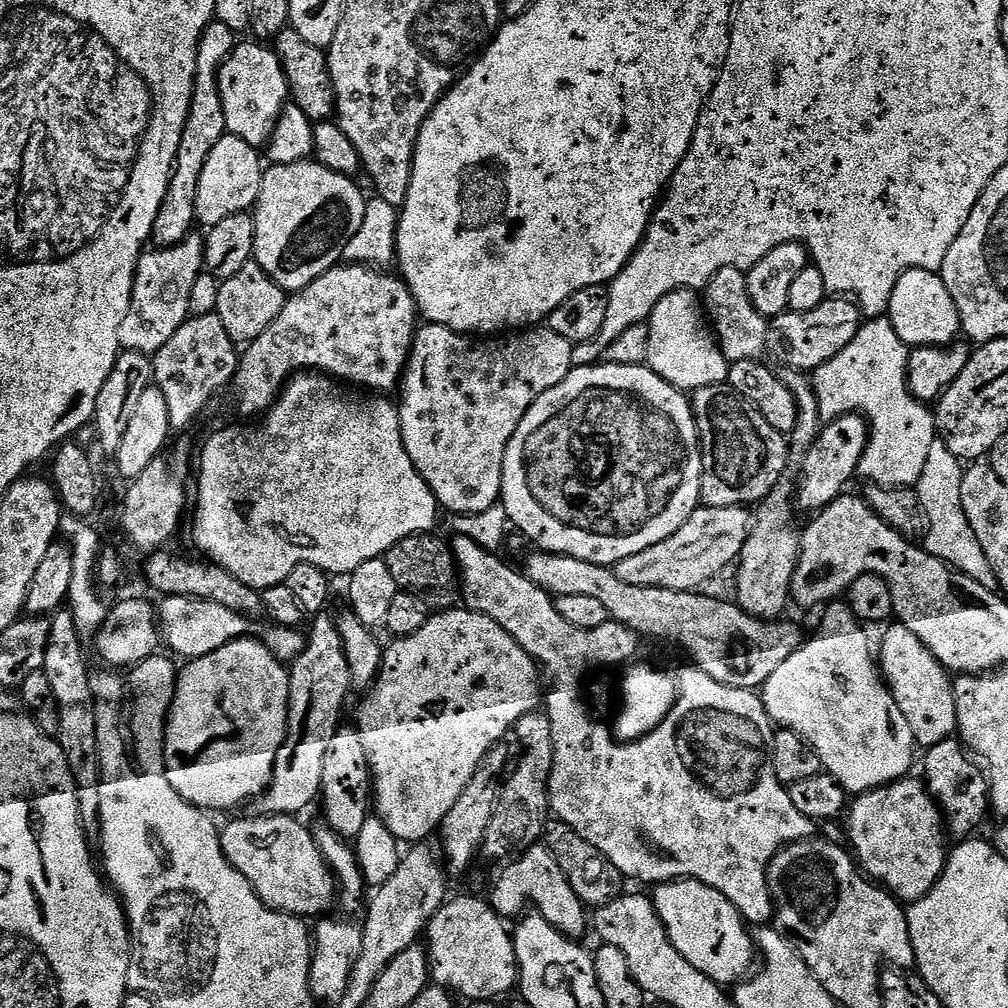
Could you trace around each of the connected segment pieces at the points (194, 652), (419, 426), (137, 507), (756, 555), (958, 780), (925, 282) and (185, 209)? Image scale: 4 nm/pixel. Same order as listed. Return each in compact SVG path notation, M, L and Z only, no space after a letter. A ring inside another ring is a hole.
M165 596L158 604L158 632L168 643L169 653L177 652L184 656L185 661L197 660L222 646L226 646L231 640L243 640L249 621L242 613L220 606L213 600L203 600L196 596L180 597Z
M425 323L423 326L417 327L416 336L412 339L412 352L408 356L408 363L404 366L402 383L398 388L402 442L406 446L406 454L410 454L410 462L414 462L418 474L436 496L437 505L441 509L449 508L452 514L468 516L482 514L483 511L498 504L501 499L504 459L510 438L514 438L514 430L518 430L518 422L522 422L526 410L530 410L534 401L542 394L546 394L546 390L558 386L558 382L562 382L562 378L566 378L572 371L573 347L573 344L566 338L554 334L546 326L537 327L535 330L520 330L515 334L505 335L503 338L469 338L467 335L450 330L441 324Z
M184 440L178 441L177 444L174 445L172 449L171 448L172 448L172 445L163 454L161 454L159 456L156 456L154 458L154 462L150 462L150 466L146 466L146 470L142 470L142 474L138 474L138 478L136 480L131 481L131 483L129 483L127 485L128 493L126 493L125 496L124 496L124 514L120 518L122 528L125 532L127 538L138 549L146 550L145 552L157 551L158 549L161 549L165 545L163 543L168 541L173 536L174 532L177 530L178 524L180 522L180 514L184 510L184 498L186 496L185 489L187 488L187 486L188 486L188 489L189 489L189 486L190 486L190 480L189 480L189 484L188 484L188 470L191 468L191 466L192 466L192 469L193 469L193 466L194 466L194 462L193 462L194 452L191 452L187 442L184 441Z
M781 482L755 509L740 558L736 566L737 607L756 619L773 621L789 605L790 592L797 559L800 557L800 532L794 526L797 509L794 507L794 488Z
M956 738L938 742L923 755L925 776L923 779L926 781L928 791L940 806L947 831L951 835L953 832L954 835L960 836L956 838L971 837L975 833L972 831L983 822L984 815L989 815L990 812L988 777L985 769L965 751L961 741Z
M912 268L899 276L891 292L887 319L904 344L913 347L947 347L961 333L960 315L954 298L939 273Z
M218 22L209 24L207 30L202 34L198 42L198 62L196 63L196 77L194 78L194 90L192 91L192 101L190 110L186 118L186 126L182 130L182 142L178 146L176 155L176 165L172 167L172 181L168 183L168 193L158 210L158 216L152 226L151 239L157 240L155 243L160 246L177 244L185 236L193 231L192 224L196 220L196 191L198 190L198 178L202 174L202 166L210 154L210 150L226 134L226 118L222 114L222 98L220 97L220 87L218 78L220 77L220 67L226 62L226 58L236 48L238 43L237 33L230 30L230 26L222 26Z

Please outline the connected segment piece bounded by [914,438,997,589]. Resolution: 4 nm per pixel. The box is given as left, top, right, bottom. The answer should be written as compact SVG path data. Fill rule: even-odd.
M936 439L934 446L930 446L930 454L926 458L926 466L922 466L922 474L914 486L918 502L924 511L926 535L922 544L927 552L938 558L944 564L951 566L955 571L974 578L982 586L995 589L996 576L992 567L988 565L986 554L962 510L962 478L965 465L951 452L946 442Z

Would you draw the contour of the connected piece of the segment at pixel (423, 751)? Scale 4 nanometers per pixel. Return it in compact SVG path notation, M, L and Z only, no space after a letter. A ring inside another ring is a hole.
M453 606L447 610L437 611L425 619L424 625L417 632L403 638L393 639L391 642L393 644L389 648L387 645L383 649L382 663L380 672L376 675L376 683L368 689L366 695L361 699L365 700L361 702L360 709L356 712L354 727L360 733L362 746L366 748L368 765L372 768L375 815L388 827L390 834L396 837L397 841L424 842L429 839L428 835L431 832L433 835L439 829L446 814L450 814L454 802L458 802L458 798L462 798L462 790L466 790L470 778L474 778L474 774L480 769L484 755L495 744L501 743L505 739L504 735L507 732L509 735L522 717L541 707L542 680L538 675L536 661L514 642L506 630L502 630L502 626L498 626L498 622L463 606Z

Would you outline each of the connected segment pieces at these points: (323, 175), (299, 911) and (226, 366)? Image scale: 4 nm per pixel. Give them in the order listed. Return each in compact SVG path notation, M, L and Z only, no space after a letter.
M311 159L304 160L301 164L272 164L265 171L260 197L254 205L254 260L285 293L301 292L344 260L347 243L358 233L367 210L366 197L356 182L353 177L338 174Z
M251 815L222 828L220 849L225 858L250 882L263 904L275 912L301 918L331 913L332 903L338 900L338 885L320 853L313 829L299 824L296 816Z
M194 316L154 353L152 370L155 387L166 398L166 410L170 416L169 429L188 428L208 408L208 403L233 383L238 363L238 346L226 334L226 326L217 316Z

